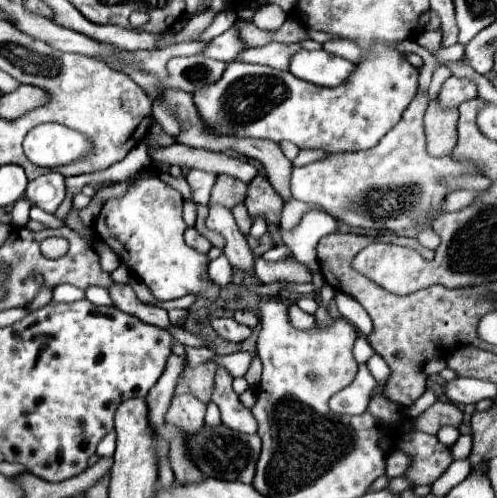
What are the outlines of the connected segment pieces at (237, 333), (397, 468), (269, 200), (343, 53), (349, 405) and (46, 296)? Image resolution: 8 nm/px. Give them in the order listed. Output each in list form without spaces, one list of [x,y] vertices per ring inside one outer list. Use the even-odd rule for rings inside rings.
[[[214,318],[210,324],[220,338],[224,338],[226,342],[232,342],[232,344],[240,344],[252,334],[252,330],[248,326],[242,326],[232,318]]]
[[[396,450],[394,454],[390,454],[390,456],[386,458],[386,476],[388,476],[388,478],[402,476],[402,474],[406,472],[408,464],[410,464],[410,458],[408,458],[404,452]]]
[[[256,176],[248,186],[248,196],[244,206],[248,208],[250,218],[264,218],[268,224],[278,224],[284,208],[284,200],[272,190],[266,176]]]
[[[340,38],[338,40],[328,40],[324,44],[324,50],[330,52],[330,54],[336,54],[340,58],[352,60],[352,62],[358,62],[364,56],[364,50],[358,44],[350,42],[350,40],[340,40]]]
[[[366,364],[360,366],[354,382],[330,398],[330,410],[336,414],[350,414],[350,416],[358,414],[358,408],[366,410],[374,386],[376,380],[370,376]]]
[[[44,288],[36,298],[34,298],[34,302],[32,304],[28,304],[26,308],[28,308],[28,312],[36,312],[36,310],[40,310],[40,308],[44,308],[48,302],[52,300],[52,290],[48,290],[48,288]]]

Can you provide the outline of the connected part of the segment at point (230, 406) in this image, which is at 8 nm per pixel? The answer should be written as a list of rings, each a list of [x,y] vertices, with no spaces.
[[[218,366],[214,378],[212,402],[220,408],[222,424],[230,426],[230,430],[238,430],[242,434],[256,434],[258,424],[248,408],[244,408],[238,396],[232,390],[232,376],[224,366]]]

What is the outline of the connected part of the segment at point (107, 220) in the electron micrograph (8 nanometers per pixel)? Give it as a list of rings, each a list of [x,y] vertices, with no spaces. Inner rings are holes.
[[[142,170],[120,198],[110,198],[96,222],[98,236],[120,256],[122,262],[150,288],[156,300],[182,298],[186,294],[198,294],[206,300],[218,300],[218,286],[208,280],[208,254],[200,254],[184,242],[186,224],[182,220],[182,196],[168,186],[158,174]],[[126,242],[134,246],[126,246]]]

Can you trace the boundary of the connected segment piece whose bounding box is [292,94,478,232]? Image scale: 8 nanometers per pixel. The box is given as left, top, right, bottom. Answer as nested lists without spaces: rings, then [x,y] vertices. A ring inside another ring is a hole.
[[[418,94],[404,110],[402,120],[370,150],[330,154],[324,160],[306,164],[292,170],[292,194],[300,202],[320,204],[336,220],[366,230],[392,230],[416,226],[418,222],[438,212],[440,200],[450,192],[440,186],[442,176],[476,174],[476,166],[470,162],[456,162],[452,156],[432,158],[426,152],[422,116],[428,106],[428,94]],[[394,186],[396,186],[396,210],[394,210]],[[372,192],[378,192],[378,200],[372,200]]]

